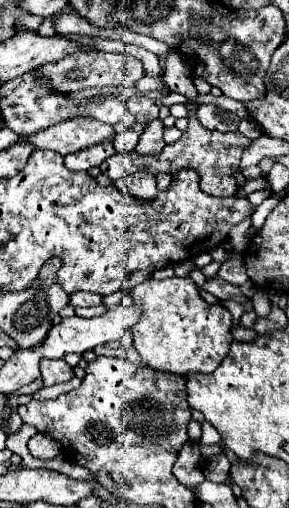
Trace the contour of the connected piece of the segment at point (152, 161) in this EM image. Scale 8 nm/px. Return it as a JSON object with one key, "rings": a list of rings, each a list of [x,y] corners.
{"rings":[[[194,118],[190,120],[188,130],[182,134],[182,138],[174,144],[164,146],[164,150],[158,156],[138,156],[138,154],[114,154],[106,162],[100,164],[102,174],[106,174],[110,180],[120,180],[128,174],[134,172],[148,172],[148,174],[176,174],[180,170],[194,170],[200,174],[200,190],[210,194],[210,196],[232,196],[238,190],[238,182],[234,178],[234,172],[240,170],[240,158],[244,148],[250,144],[246,136],[240,132],[228,132],[228,134],[218,134],[210,132],[204,126],[198,126]]]}

